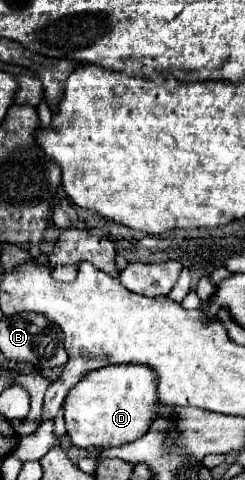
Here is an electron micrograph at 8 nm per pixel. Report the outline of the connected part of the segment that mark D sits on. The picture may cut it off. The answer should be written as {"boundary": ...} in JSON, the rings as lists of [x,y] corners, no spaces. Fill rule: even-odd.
{"boundary":[[[121,364],[89,372],[65,398],[65,426],[77,448],[117,448],[139,440],[159,414],[159,376],[145,364]]]}

